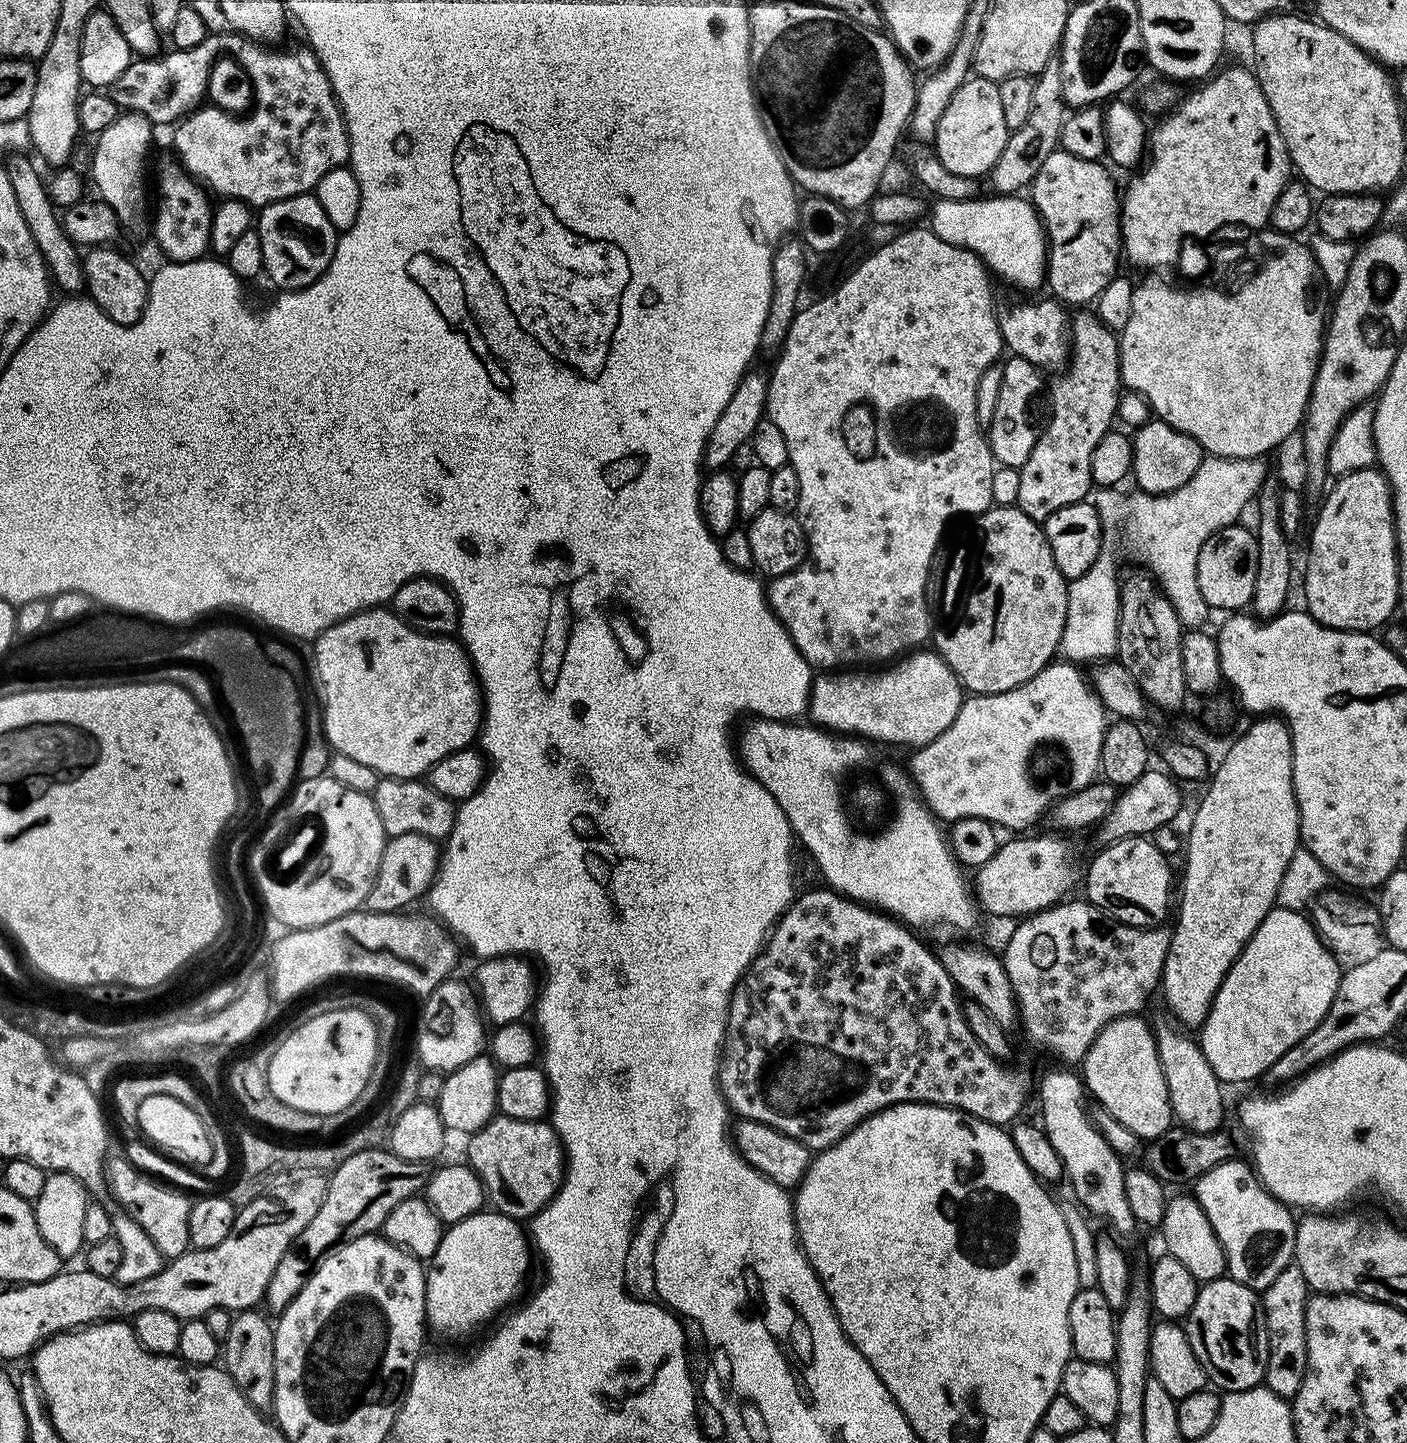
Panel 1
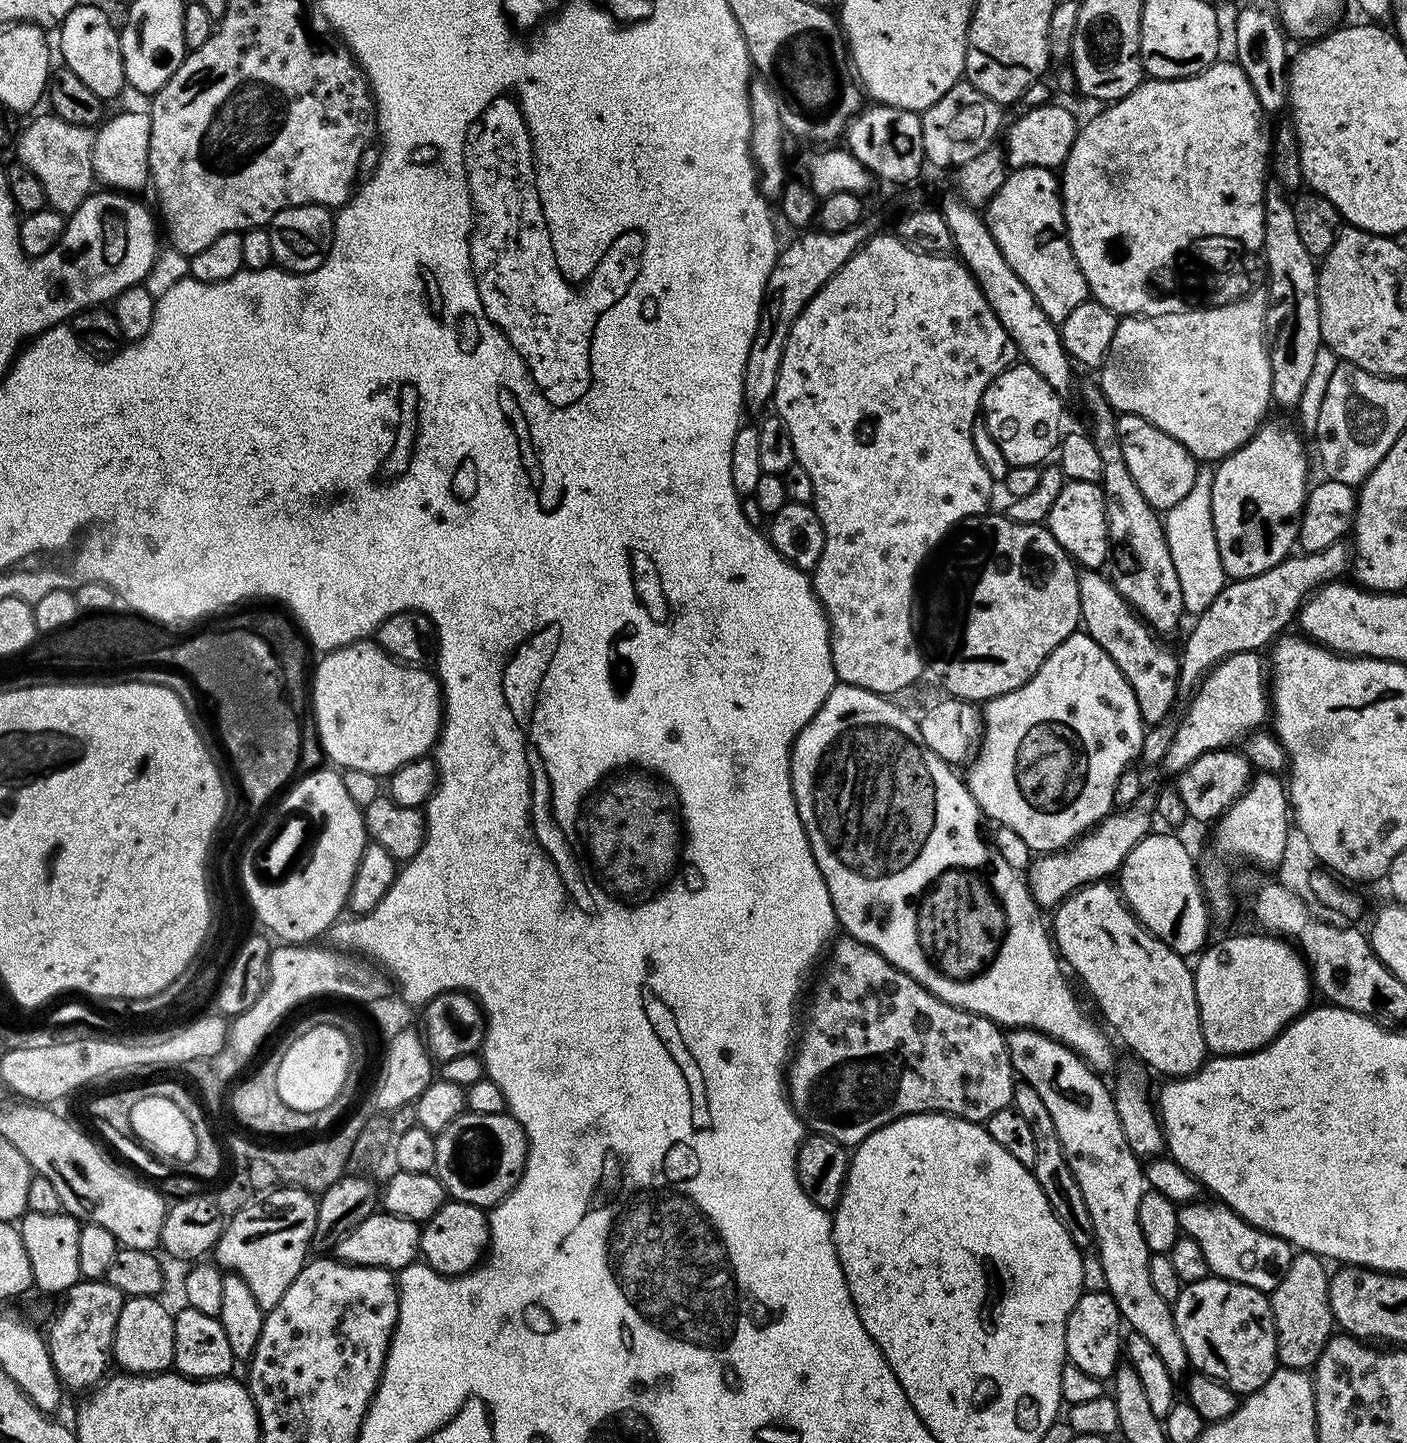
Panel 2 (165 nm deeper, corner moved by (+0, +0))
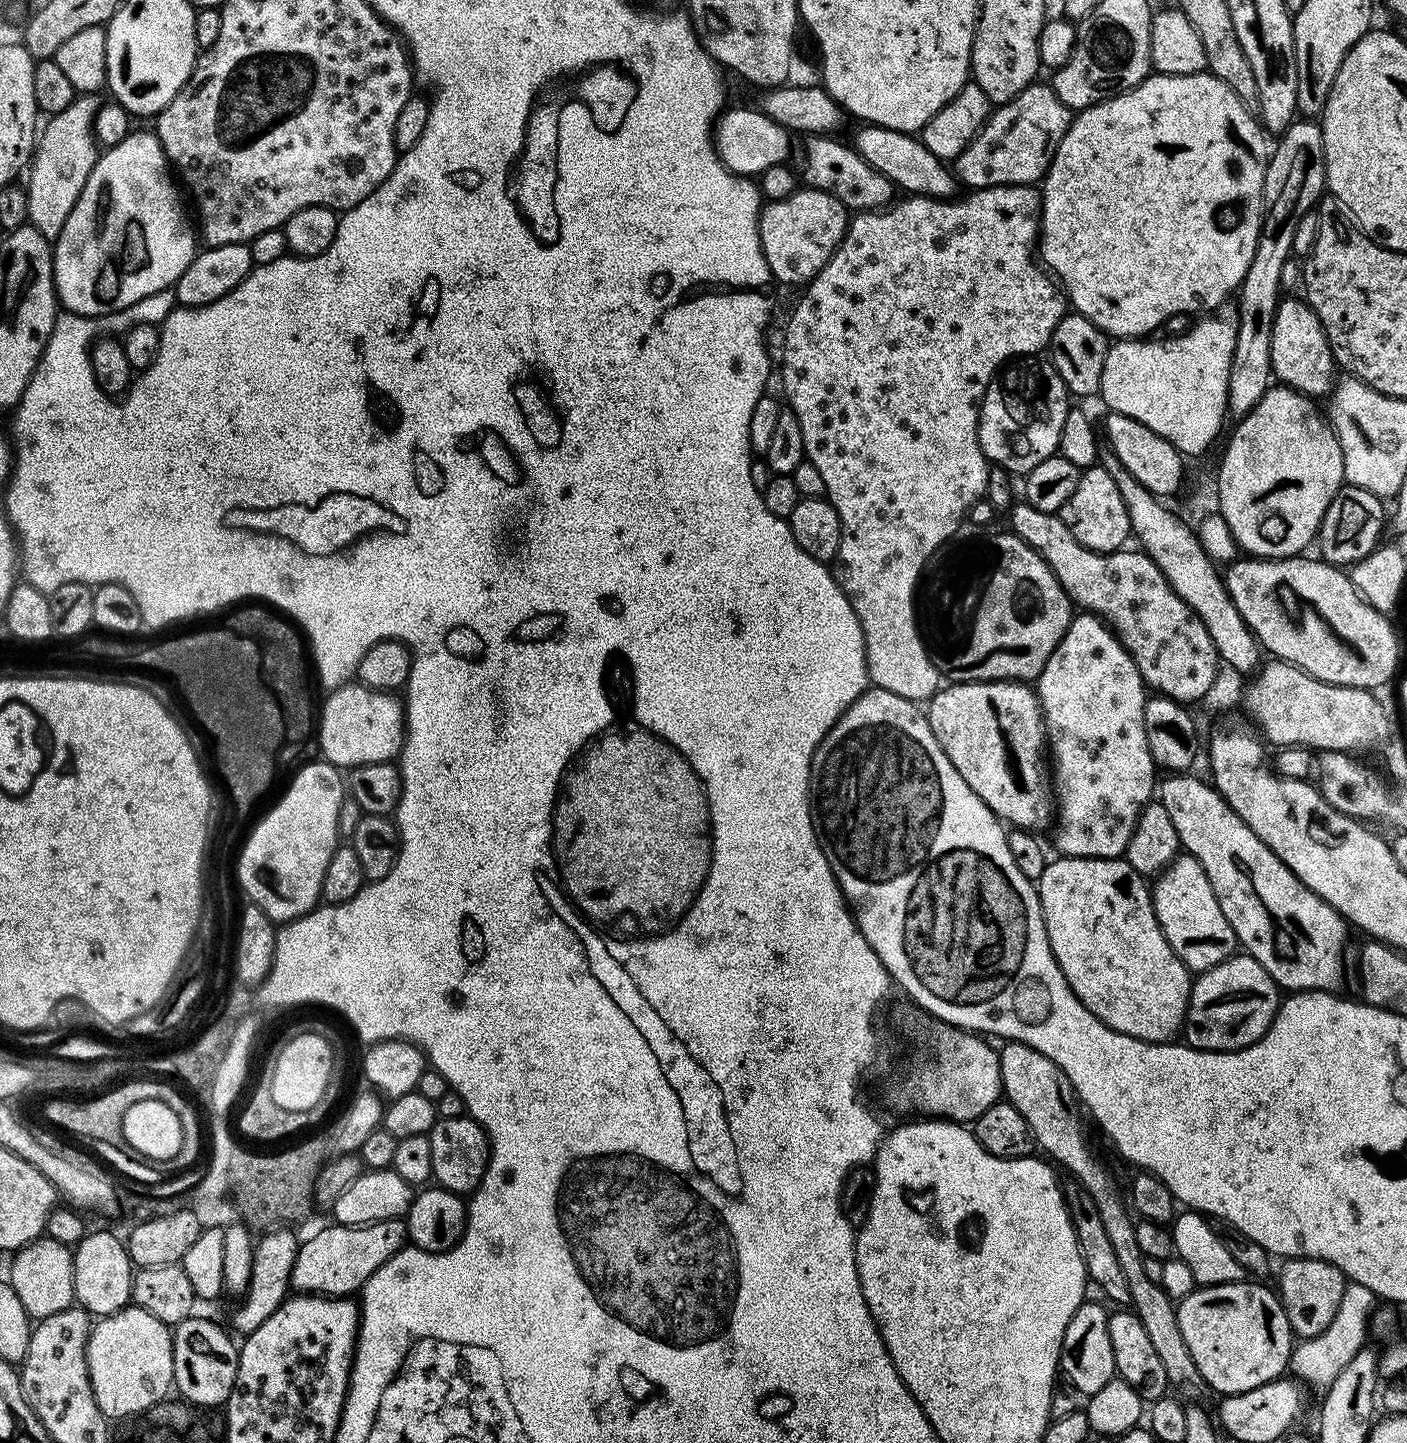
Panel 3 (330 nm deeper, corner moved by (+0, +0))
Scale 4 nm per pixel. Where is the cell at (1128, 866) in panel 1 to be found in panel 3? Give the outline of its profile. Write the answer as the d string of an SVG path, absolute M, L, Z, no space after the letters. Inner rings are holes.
M1187 854L1177 856L1155 877L1150 891L1162 934L1166 942L1170 942L1176 957L1188 967L1189 973L1199 974L1210 970L1237 951L1234 930L1230 922L1226 922L1226 914L1222 914L1222 906L1218 906L1214 890L1210 890L1206 870L1202 870L1195 858Z

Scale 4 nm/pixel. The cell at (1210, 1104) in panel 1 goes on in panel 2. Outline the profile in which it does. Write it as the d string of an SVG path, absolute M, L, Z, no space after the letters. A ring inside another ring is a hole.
M1112 882L1088 884L1072 892L1056 905L1051 916L1050 936L1059 959L1076 971L1085 990L1096 999L1104 1015L1103 1023L1109 1029L1116 1028L1121 1042L1137 1056L1133 1057L1147 1065L1153 1073L1161 1072L1164 1078L1193 1076L1209 1059L1210 1053L1202 1034L1196 977L1189 961L1144 929L1140 919L1124 903L1119 887Z

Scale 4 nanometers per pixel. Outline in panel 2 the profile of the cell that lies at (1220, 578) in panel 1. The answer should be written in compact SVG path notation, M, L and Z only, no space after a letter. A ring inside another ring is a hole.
M1265 422L1241 448L1215 465L1212 517L1225 577L1241 580L1262 574L1287 560L1297 547L1300 516L1308 499L1310 479L1301 433L1293 428Z

